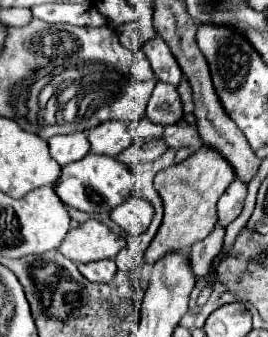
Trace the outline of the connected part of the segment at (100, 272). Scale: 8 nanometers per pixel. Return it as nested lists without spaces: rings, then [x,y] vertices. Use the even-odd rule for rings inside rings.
[[[99,260],[99,262],[89,262],[89,264],[77,264],[79,272],[89,280],[89,282],[99,282],[99,284],[109,284],[117,272],[115,260]]]

